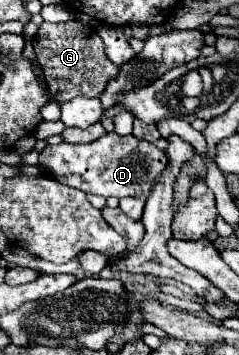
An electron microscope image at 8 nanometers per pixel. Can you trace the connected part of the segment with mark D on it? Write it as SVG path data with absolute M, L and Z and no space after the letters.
M112 131L112 133L104 133L94 143L48 145L40 153L38 165L46 167L48 173L56 181L76 187L84 193L116 197L116 199L136 197L136 199L146 201L154 183L168 167L168 157L166 157L166 151L158 149L154 143L150 143L146 139L138 139L134 135L122 137Z

